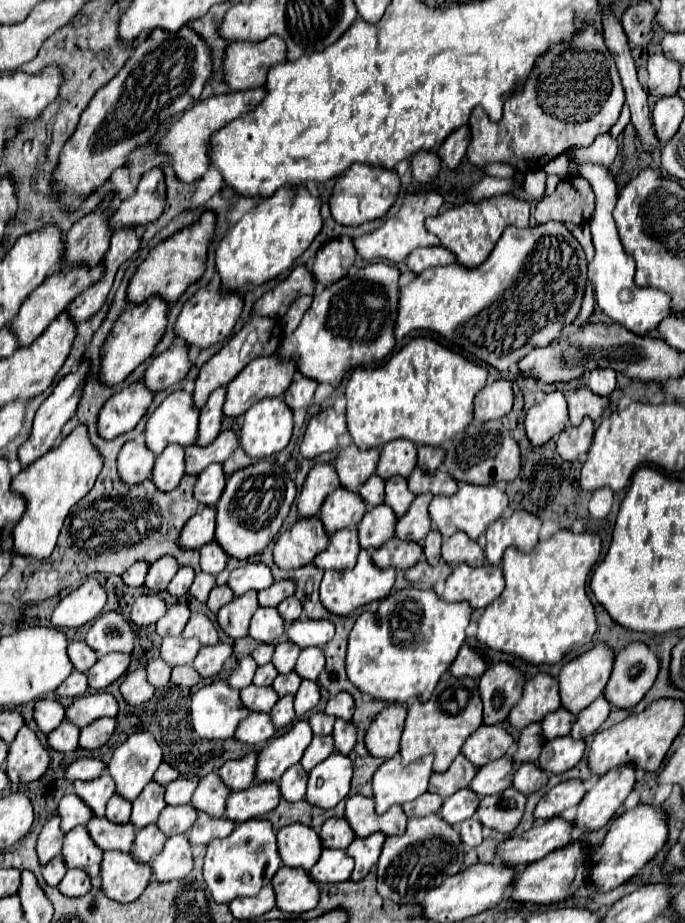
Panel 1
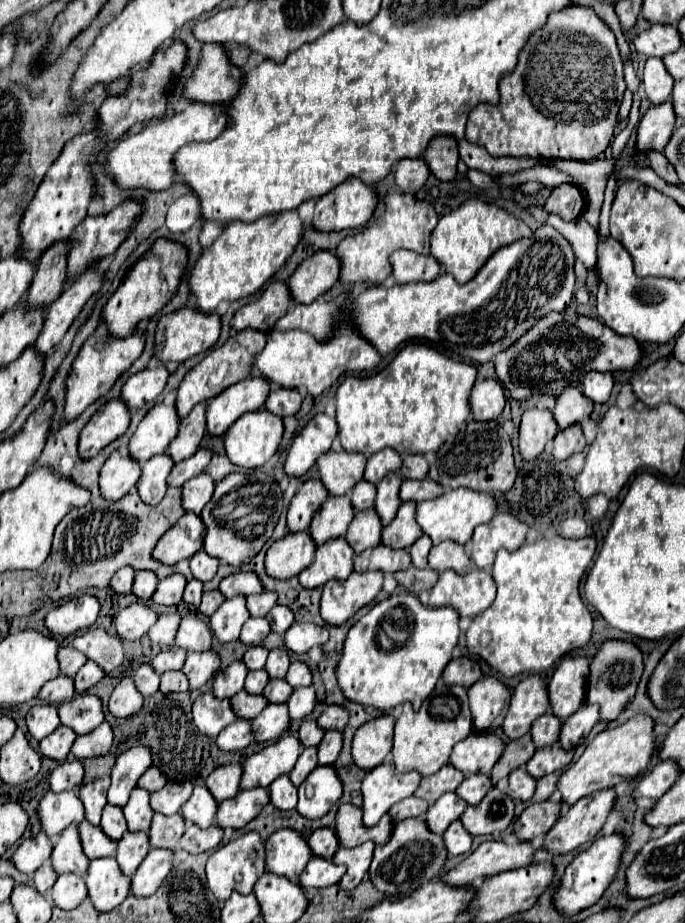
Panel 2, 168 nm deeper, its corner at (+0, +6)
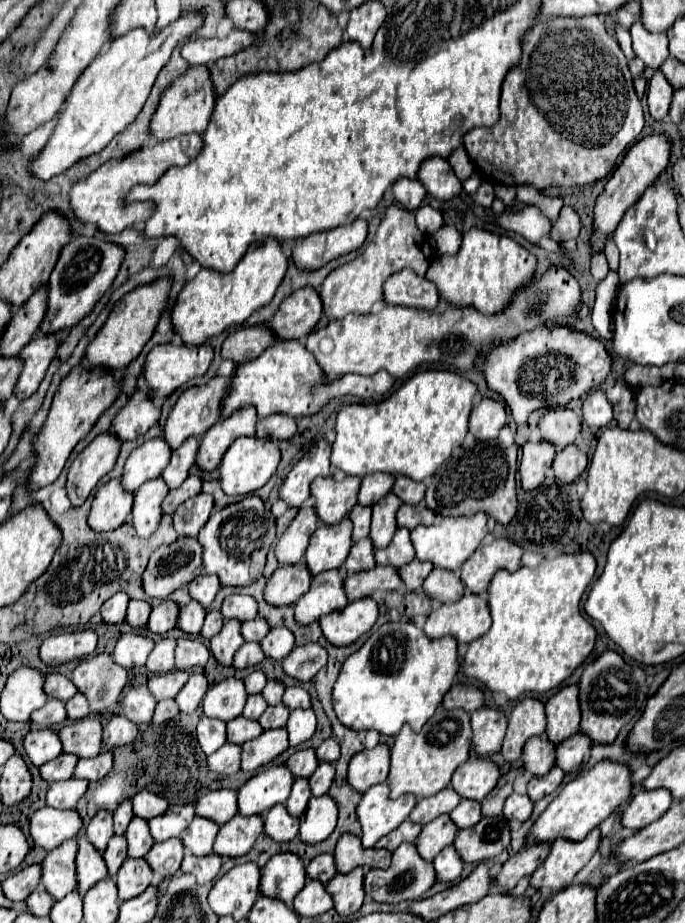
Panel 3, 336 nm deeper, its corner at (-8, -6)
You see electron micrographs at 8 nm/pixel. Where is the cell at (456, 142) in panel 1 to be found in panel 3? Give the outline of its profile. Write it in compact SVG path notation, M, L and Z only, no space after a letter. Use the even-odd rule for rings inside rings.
M429 157L421 163L417 179L425 185L427 193L437 201L449 201L461 193L461 181L455 177L447 159Z

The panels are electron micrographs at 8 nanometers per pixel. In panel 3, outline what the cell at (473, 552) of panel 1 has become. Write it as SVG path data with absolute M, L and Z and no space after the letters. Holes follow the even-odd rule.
M433 569L423 581L423 591L429 599L437 603L455 603L463 597L465 587L461 579L447 569Z

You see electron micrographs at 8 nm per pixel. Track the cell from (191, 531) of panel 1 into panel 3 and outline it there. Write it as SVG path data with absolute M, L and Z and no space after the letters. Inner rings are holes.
M179 537L171 545L155 549L141 575L143 591L153 599L167 599L175 589L203 573L201 545L197 539Z

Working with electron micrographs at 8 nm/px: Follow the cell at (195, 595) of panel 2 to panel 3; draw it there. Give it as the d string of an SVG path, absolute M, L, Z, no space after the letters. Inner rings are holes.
M191 601L189 605L185 605L179 611L179 615L177 615L177 629L181 629L187 635L197 635L201 631L203 619L205 619L205 609L197 601Z

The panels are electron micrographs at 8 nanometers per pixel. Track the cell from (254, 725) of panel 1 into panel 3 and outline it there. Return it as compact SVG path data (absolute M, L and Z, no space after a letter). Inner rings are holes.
M225 743L221 749L217 749L213 755L207 757L207 765L211 771L219 775L233 775L239 771L241 765L241 749L239 745Z

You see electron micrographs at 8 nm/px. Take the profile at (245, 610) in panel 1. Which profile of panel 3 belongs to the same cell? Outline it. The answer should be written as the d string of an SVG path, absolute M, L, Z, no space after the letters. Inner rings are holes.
M227 621L223 625L223 629L211 639L209 649L211 649L213 657L217 659L217 663L231 665L235 651L243 645L243 637L241 637L239 629L241 629L239 621Z

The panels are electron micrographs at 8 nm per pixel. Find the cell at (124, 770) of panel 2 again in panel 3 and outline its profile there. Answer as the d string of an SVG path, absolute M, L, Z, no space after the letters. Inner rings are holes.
M123 801L123 803L119 805L119 809L113 813L113 829L115 829L115 835L123 835L131 819L133 819L131 801Z

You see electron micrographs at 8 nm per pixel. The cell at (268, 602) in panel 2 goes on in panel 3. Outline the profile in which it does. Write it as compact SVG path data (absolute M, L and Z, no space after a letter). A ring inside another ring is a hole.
M257 617L257 619L253 619L253 621L245 621L243 625L241 625L241 637L245 639L245 641L261 641L265 635L269 633L269 625L267 625L267 621L265 619L261 619L261 617Z

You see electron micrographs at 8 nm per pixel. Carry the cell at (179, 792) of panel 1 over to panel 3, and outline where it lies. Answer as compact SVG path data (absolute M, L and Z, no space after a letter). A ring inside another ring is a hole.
M173 805L167 809L167 813L149 821L149 833L157 843L167 841L171 837L179 837L187 829L189 821L193 821L193 817L193 805Z

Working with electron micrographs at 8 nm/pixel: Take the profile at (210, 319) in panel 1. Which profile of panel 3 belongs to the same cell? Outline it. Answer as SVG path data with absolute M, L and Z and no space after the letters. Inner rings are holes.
M183 343L157 345L147 355L145 369L143 369L143 377L147 381L147 395L151 399L155 399L155 397L169 397L177 387L185 385L189 379L205 375L205 371L209 369L211 359L213 359L213 349L207 343L201 345L201 347L189 347L189 345L183 345Z

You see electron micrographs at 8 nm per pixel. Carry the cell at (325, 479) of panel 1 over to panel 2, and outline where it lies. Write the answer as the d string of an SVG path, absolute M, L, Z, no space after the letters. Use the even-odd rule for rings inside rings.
M307 479L289 505L289 511L287 511L289 531L307 531L309 521L313 519L321 503L327 499L327 495L329 493L325 493L321 479Z

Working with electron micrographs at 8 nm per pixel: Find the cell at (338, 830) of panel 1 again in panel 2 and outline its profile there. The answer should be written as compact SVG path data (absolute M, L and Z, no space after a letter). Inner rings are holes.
M321 827L321 829L313 831L307 841L309 841L313 853L319 857L325 857L325 859L331 859L335 855L335 851L339 849L339 841L337 841L337 835L333 833L333 827Z

